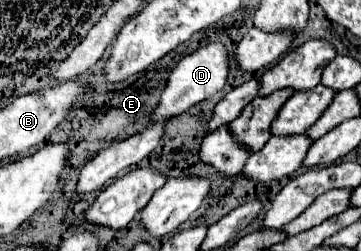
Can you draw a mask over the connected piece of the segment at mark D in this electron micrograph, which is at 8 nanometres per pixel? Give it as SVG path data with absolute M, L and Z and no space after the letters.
M222 42L206 44L206 46L198 48L194 54L182 58L168 78L166 90L160 98L160 104L158 104L152 120L158 122L158 120L178 116L178 114L186 112L190 106L202 102L206 98L212 98L214 94L218 94L224 88L224 84L228 80L228 72L230 72L230 54Z

